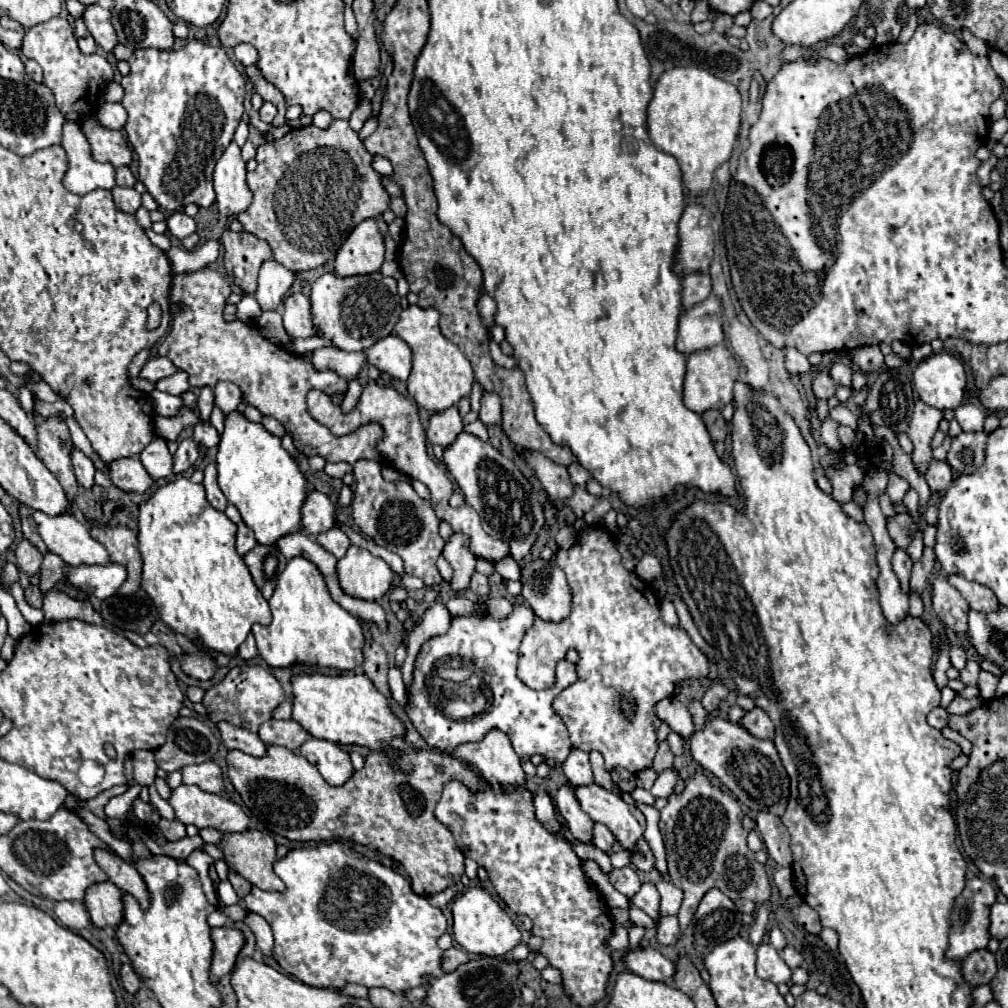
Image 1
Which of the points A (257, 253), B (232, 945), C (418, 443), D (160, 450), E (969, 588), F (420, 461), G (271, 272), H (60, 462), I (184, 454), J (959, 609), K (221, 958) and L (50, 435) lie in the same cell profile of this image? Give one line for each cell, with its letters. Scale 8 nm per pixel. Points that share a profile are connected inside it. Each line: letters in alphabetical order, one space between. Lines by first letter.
A
B K
C F
D
E
G
H L
I
J

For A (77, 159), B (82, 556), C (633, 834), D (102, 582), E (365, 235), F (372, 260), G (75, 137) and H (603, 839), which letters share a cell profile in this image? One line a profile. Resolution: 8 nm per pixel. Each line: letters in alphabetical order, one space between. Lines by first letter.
A G
B
C
D
E F
H

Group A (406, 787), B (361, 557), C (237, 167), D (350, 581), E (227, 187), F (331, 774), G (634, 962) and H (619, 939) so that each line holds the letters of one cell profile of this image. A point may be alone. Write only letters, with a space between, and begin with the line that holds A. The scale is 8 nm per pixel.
A
B D
C E
F
G
H

